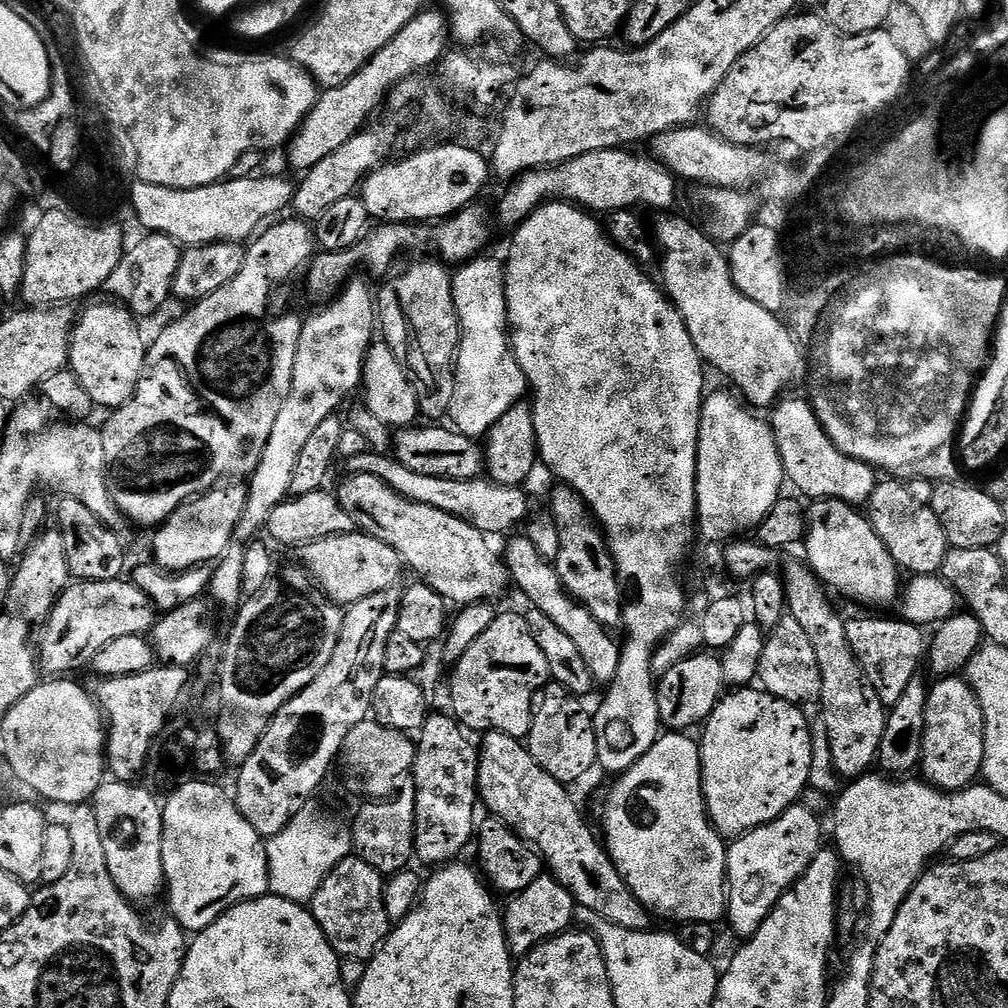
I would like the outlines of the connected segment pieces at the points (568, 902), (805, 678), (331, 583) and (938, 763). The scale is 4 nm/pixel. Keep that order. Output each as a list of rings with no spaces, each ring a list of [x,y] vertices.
[[[541,874],[526,886],[526,890],[507,897],[508,905],[503,905],[502,919],[506,942],[513,957],[522,958],[530,950],[534,950],[542,942],[554,938],[560,932],[569,931],[573,927],[577,910],[577,902],[551,874]]]
[[[791,614],[785,615],[784,620],[767,633],[756,680],[763,691],[791,704],[809,706],[819,701],[822,694],[822,670],[818,666],[818,654],[814,654],[814,645],[810,643],[806,630],[798,626]]]
[[[359,530],[312,540],[303,545],[299,552],[299,563],[316,581],[316,587],[337,606],[351,606],[370,594],[395,589],[402,569],[402,561],[394,549],[378,538],[365,536]]]
[[[963,675],[945,676],[935,683],[929,687],[926,702],[922,776],[933,788],[957,792],[973,783],[984,767],[984,715]]]

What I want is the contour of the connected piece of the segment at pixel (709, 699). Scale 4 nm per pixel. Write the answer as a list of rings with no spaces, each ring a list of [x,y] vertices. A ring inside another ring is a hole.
[[[693,654],[685,656],[667,665],[664,673],[659,673],[655,681],[656,697],[658,698],[658,714],[660,723],[665,729],[673,732],[692,730],[695,726],[703,725],[708,715],[716,708],[716,703],[725,691],[724,675],[720,665],[720,656],[716,654]]]

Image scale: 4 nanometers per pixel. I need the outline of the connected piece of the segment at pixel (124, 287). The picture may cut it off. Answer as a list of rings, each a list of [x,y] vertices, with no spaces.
[[[149,233],[139,245],[125,251],[114,274],[104,283],[103,291],[114,295],[111,297],[120,301],[132,315],[138,318],[152,316],[171,299],[173,276],[177,273],[181,255],[181,247],[175,240]]]

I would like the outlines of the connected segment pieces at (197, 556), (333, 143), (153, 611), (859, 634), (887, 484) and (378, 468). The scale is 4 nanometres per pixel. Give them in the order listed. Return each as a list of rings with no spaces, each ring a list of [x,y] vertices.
[[[228,482],[174,510],[174,514],[155,529],[151,559],[156,567],[165,572],[181,572],[219,561],[229,544],[233,543],[247,501],[247,487],[240,482]]]
[[[425,10],[417,14],[393,40],[372,56],[362,70],[358,70],[358,74],[354,74],[354,78],[350,78],[350,82],[337,88],[323,89],[317,95],[316,105],[286,148],[288,160],[297,168],[297,173],[303,174],[309,168],[318,166],[322,158],[334,154],[342,142],[365,127],[373,119],[371,116],[375,114],[376,107],[390,96],[397,84],[415,77],[420,74],[416,72],[431,64],[432,67],[439,65],[449,47],[447,44],[450,44],[450,20],[443,11],[432,11]]]
[[[128,578],[119,580],[107,580],[106,582],[90,582],[81,580],[69,583],[62,595],[56,599],[56,604],[52,607],[52,613],[48,615],[48,620],[44,624],[44,630],[40,639],[40,659],[38,661],[41,669],[49,677],[60,678],[65,674],[76,674],[79,668],[84,668],[95,661],[96,655],[110,642],[115,642],[117,638],[130,638],[131,636],[142,636],[152,631],[152,625],[158,619],[158,609],[150,602],[150,598],[139,583],[131,584]]]
[[[868,614],[861,620],[849,619],[846,623],[846,642],[850,642],[850,650],[854,658],[860,663],[864,677],[874,686],[885,706],[890,706],[902,698],[902,690],[910,686],[912,680],[917,679],[919,668],[926,656],[925,629],[918,624],[912,624],[903,618],[896,620],[879,620],[879,615]]]
[[[896,478],[881,479],[870,494],[866,515],[878,538],[882,538],[882,546],[890,550],[890,558],[894,558],[897,568],[912,576],[939,573],[950,547],[946,530],[942,530],[942,522],[938,522],[938,514],[934,514],[931,504],[916,501],[907,483]]]
[[[369,450],[366,454],[355,456],[350,460],[353,473],[365,472],[382,478],[396,492],[402,494],[402,498],[412,501],[414,504],[434,506],[434,510],[442,510],[446,514],[454,514],[454,518],[462,518],[470,526],[474,526],[479,532],[493,534],[492,532],[508,532],[511,528],[519,529],[527,521],[530,515],[528,508],[528,496],[523,487],[511,488],[505,484],[496,484],[491,478],[477,478],[474,480],[455,480],[454,478],[434,478],[430,474],[418,474],[407,466],[402,466],[395,458],[388,454],[377,454]]]

